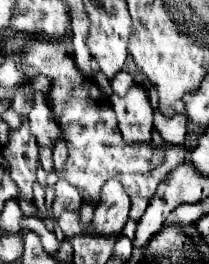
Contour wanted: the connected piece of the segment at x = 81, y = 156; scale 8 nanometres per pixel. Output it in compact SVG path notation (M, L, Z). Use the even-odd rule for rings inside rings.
M26 40L22 58L22 72L24 78L30 82L38 76L46 76L50 80L50 90L46 94L48 104L54 114L54 122L62 130L62 138L68 146L68 160L64 164L62 176L80 190L82 200L90 204L100 202L100 190L108 180L118 180L126 194L130 196L132 208L130 218L140 220L148 206L148 196L156 190L156 186L178 166L186 160L184 148L166 148L166 160L160 168L150 168L152 148L148 144L126 144L120 136L116 114L108 104L108 96L100 92L94 80L86 78L74 64L72 52L62 42L48 42L48 40Z

